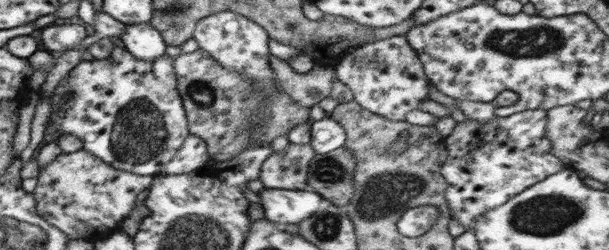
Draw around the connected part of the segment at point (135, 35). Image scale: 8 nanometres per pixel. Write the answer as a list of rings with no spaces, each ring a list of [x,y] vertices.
[[[150,22],[125,25],[120,38],[126,50],[138,60],[157,60],[158,57],[165,55],[167,44]]]

